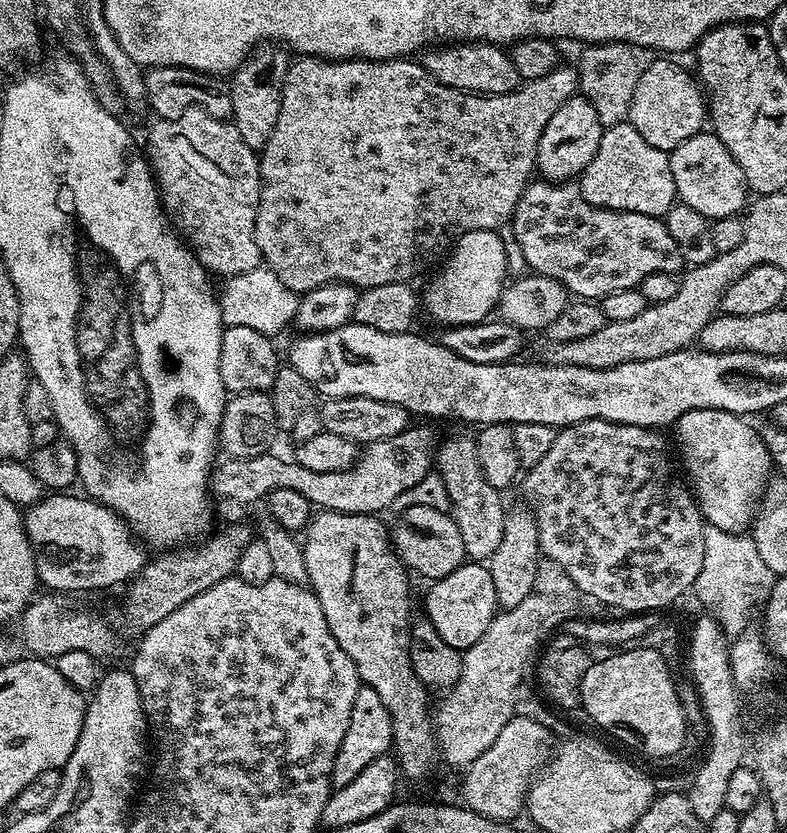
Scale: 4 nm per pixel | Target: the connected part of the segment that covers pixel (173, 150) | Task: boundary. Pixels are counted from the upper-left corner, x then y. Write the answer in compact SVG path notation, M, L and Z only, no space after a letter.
M188 108L179 116L172 117L171 120L157 119L156 125L152 128L152 133L148 136L148 148L146 144L146 159L152 169L152 174L156 182L156 187L160 189L160 199L164 205L164 210L168 214L168 219L172 221L177 232L186 241L189 248L195 252L201 264L208 269L209 273L220 275L220 278L227 278L234 275L245 274L248 270L254 270L262 264L260 247L256 241L256 208L260 205L260 189L262 181L260 178L260 156L257 149L246 146L242 142L242 134L238 134L236 125L228 120L219 120L210 114L203 112L201 108Z

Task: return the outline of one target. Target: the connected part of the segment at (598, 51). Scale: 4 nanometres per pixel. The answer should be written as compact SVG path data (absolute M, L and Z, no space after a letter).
M624 42L594 44L585 49L580 56L580 64L578 63L579 95L585 96L594 106L601 124L607 126L625 123L630 102L634 102L634 89L638 86L638 78L642 78L645 70L645 65L640 64L641 53L633 45Z

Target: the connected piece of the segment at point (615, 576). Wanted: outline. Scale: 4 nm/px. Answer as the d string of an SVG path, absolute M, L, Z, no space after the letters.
M587 420L586 422L578 422L570 425L569 428L559 429L550 450L546 450L546 454L542 454L540 461L531 465L522 476L526 498L524 500L536 515L541 553L547 559L559 564L562 570L568 572L575 587L580 592L581 590L585 592L583 594L585 597L596 600L609 609L621 608L620 612L624 614L656 612L663 610L662 608L667 604L674 603L687 588L689 591L695 585L698 570L702 570L702 558L706 554L706 538L704 537L706 521L700 514L700 508L696 504L696 497L691 487L683 479L680 481L676 477L676 472L672 469L672 460L668 457L668 448L664 445L664 440L660 435L661 433L657 429L620 424L618 421Z

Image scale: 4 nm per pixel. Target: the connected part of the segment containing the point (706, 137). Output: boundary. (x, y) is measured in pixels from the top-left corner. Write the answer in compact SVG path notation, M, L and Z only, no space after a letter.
M702 130L697 136L686 138L686 142L671 152L668 161L674 174L679 203L698 210L698 214L708 217L709 221L721 220L745 211L750 189L744 181L742 166L734 162L730 150L726 150L724 143L711 131Z

